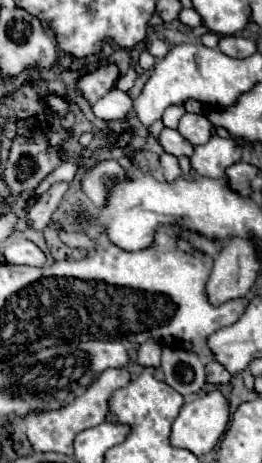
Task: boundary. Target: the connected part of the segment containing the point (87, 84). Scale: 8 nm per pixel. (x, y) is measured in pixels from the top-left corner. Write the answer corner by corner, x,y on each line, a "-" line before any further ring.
104,64
94,72
80,76
76,86
84,100
88,100
90,104
96,104
102,96
106,96
116,86
118,78
120,78
120,68
116,64

